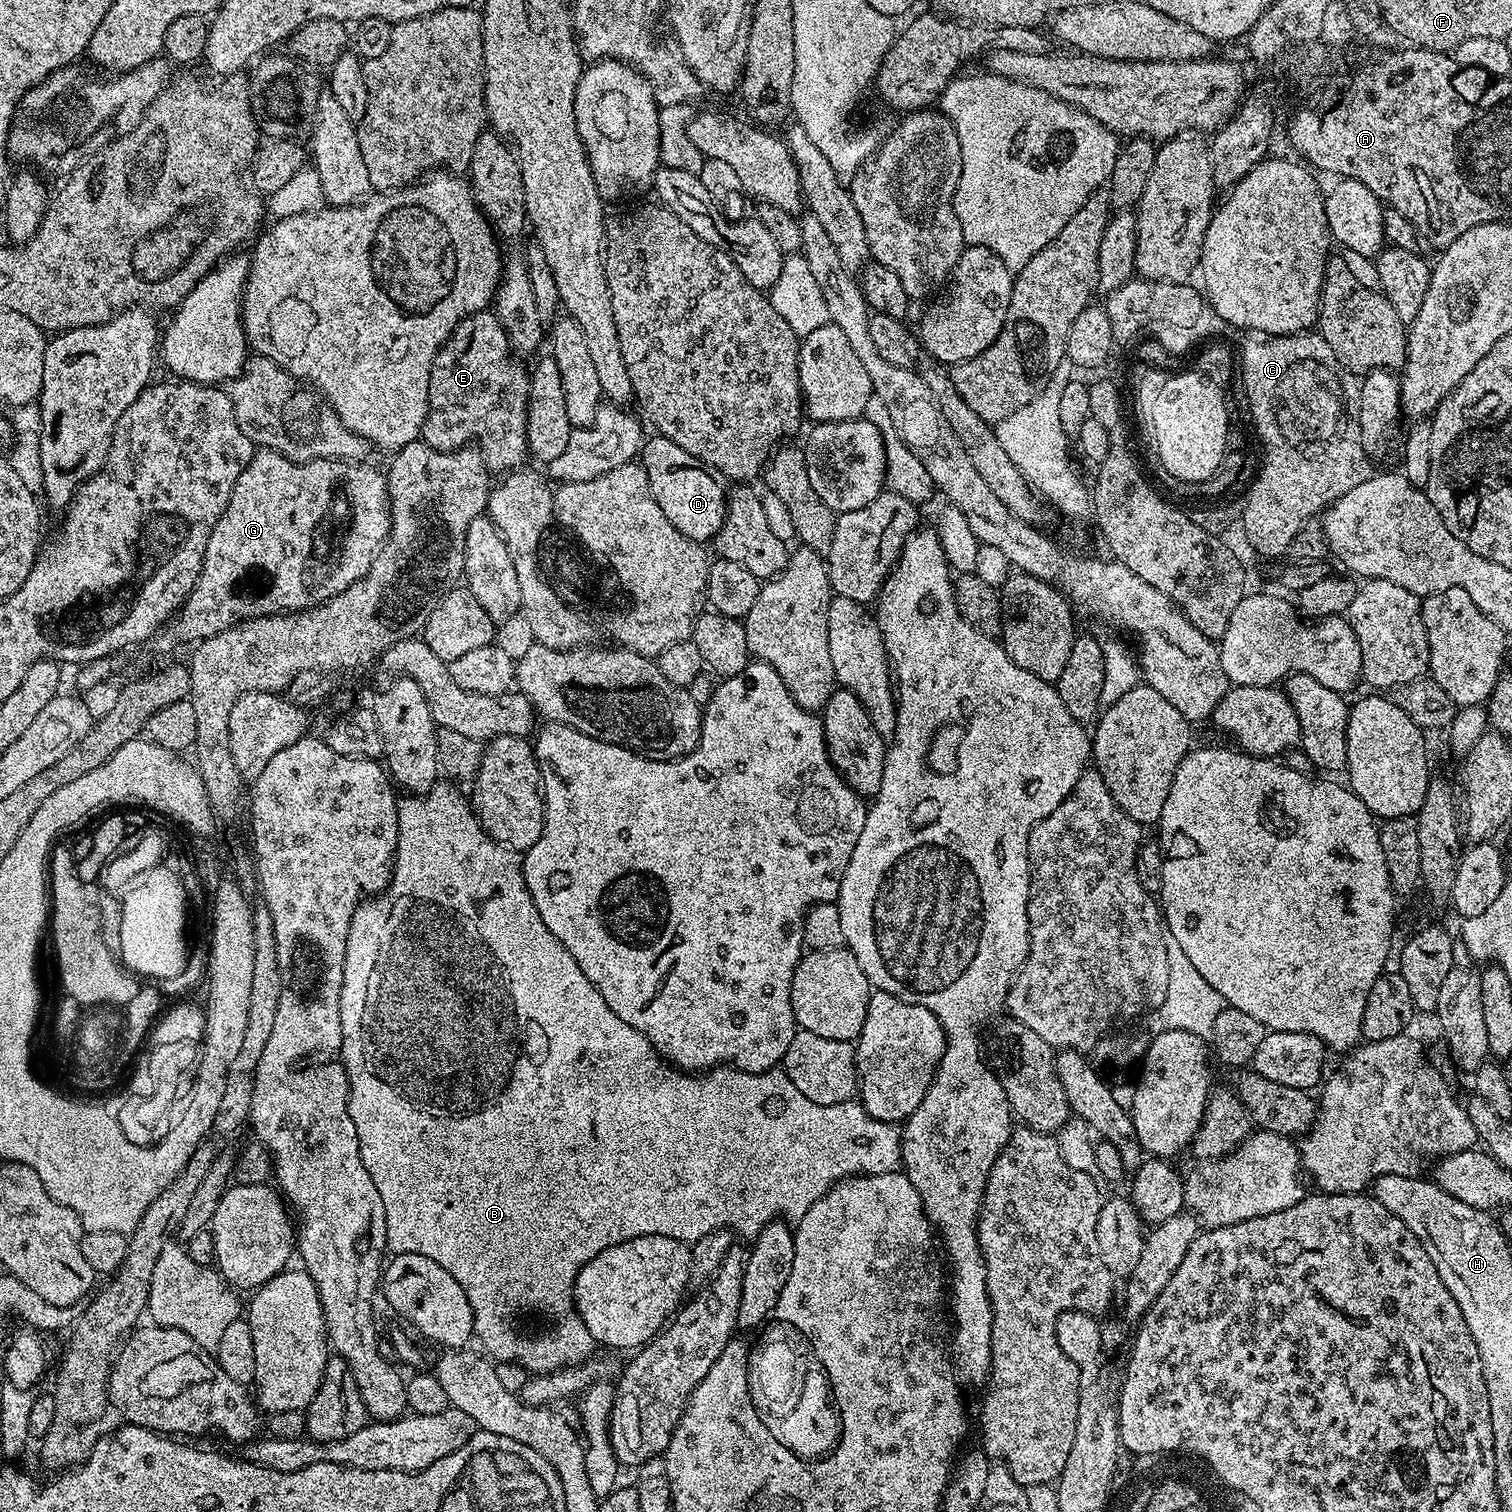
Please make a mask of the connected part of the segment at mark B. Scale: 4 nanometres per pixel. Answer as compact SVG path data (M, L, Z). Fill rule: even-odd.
M436 782L436 783L435 783L435 784L434 784L434 785L433 785L433 787L432 787L432 788L431 788L431 789L429 789L429 791L428 791L428 792L426 792L426 793L424 793L424 794L423 794L423 795L415 795L415 794L408 794L408 795L405 795L405 796L404 796L404 797L406 797L406 798L405 798L405 800L404 800L404 797L403 797L403 799L401 799L401 800L400 800L400 801L399 801L399 803L397 803L397 805L396 805L396 809L397 809L397 810L398 810L398 838L397 838L397 839L396 839L396 858L395 858L395 860L393 860L393 861L392 861L392 878L391 878L391 880L389 880L389 881L388 881L388 886L387 886L387 888L385 888L385 889L384 889L384 891L383 891L383 892L381 892L381 893L379 893L379 894L376 894L376 895L373 895L373 896L372 896L372 897L371 897L371 898L364 898L364 899L361 899L361 901L360 901L360 904L359 904L359 906L358 906L358 907L356 907L356 909L355 909L355 910L354 910L354 918L353 918L353 919L352 919L352 921L351 921L351 922L350 922L350 934L349 934L349 935L348 935L348 937L347 937L347 938L346 938L346 962L345 962L345 963L344 963L344 969L343 969L343 970L342 970L342 982L341 982L341 983L340 983L340 1037L341 1037L341 1038L342 1038L342 1046L341 1046L341 1047L340 1047L340 1059L341 1059L341 1060L343 1060L343 1062L344 1062L344 1069L345 1069L345 1070L346 1070L346 1074L347 1074L347 1075L348 1075L348 1113L349 1113L349 1114L350 1114L350 1118L354 1118L354 1126L355 1126L355 1127L356 1127L356 1129L357 1129L357 1130L358 1130L358 1146L359 1146L359 1147L360 1147L360 1157L361 1157L361 1158L362 1158L362 1162L363 1162L363 1163L364 1163L364 1165L365 1165L365 1166L366 1166L366 1170L370 1170L370 1178L374 1178L374 1186L378 1186L378 1194L382 1194L382 1206L386 1206L386 1238L387 1238L387 1239L388 1239L388 1247L387 1247L387 1251L388 1251L388 1252L389 1252L389 1253L392 1253L392 1254L395 1254L395 1253L398 1253L398 1252L413 1252L413 1253L414 1253L414 1254L426 1254L426 1258L434 1258L434 1262L438 1262L438 1266L442 1266L442 1270L446 1270L446 1274L450 1274L450 1278L454 1278L454 1282L458 1282L458 1286L462 1286L462 1287L463 1287L463 1288L464 1288L464 1293L465 1293L465 1294L466 1294L466 1298L467 1298L467 1299L468 1299L468 1301L469 1301L469 1302L470 1302L470 1310L471 1310L471 1311L472 1311L472 1330L473 1330L473 1333L474 1333L474 1336L475 1336L475 1339L476 1339L476 1340L477 1340L477 1341L478 1341L478 1340L479 1340L479 1339L480 1339L480 1344L481 1344L481 1346L480 1346L480 1345L479 1345L479 1347L480 1347L480 1348L481 1348L481 1349L483 1349L483 1351L484 1351L484 1352L485 1352L485 1353L487 1353L487 1355L488 1355L488 1356L489 1356L489 1357L491 1357L491 1359L492 1359L492 1360L493 1360L493 1361L496 1361L496 1362L501 1362L501 1361L500 1361L500 1360L505 1360L505 1362L506 1362L506 1363L508 1363L508 1364L517 1364L517 1366L518 1366L518 1367L520 1367L520 1368L525 1368L525 1370L526 1370L526 1371L528 1371L528 1374L547 1374L547 1373L549 1373L549 1372L556 1372L556 1371L557 1371L557 1370L558 1370L558 1369L560 1369L560 1368L571 1368L571 1367L572 1367L572 1365L574 1365L574 1364L582 1364L582 1363L584 1363L584 1361L585 1361L585 1360L587 1360L587 1359L589 1359L589 1357L591 1357L591 1356L592 1356L592 1355L593 1355L593 1352L592 1352L592 1348L593 1348L593 1349L595 1349L595 1348L596 1348L596 1347L597 1347L597 1342L596 1342L596 1340L595 1340L595 1339L594 1339L594 1338L593 1338L593 1336L592 1336L592 1335L591 1335L591 1334L590 1334L590 1330L586 1330L586 1326L585 1326L585 1325L584 1325L584 1321L583 1321L583 1320L581 1320L581 1319L580 1319L580 1317L579 1317L579 1315L578 1315L578 1313L577 1313L577 1311L576 1311L576 1309L575 1309L575 1307L574 1307L574 1289L575 1289L575 1287L576 1287L576 1279L577 1279L577 1278L578 1278L578 1274L579 1274L579 1273L580 1273L580 1271L581 1271L581 1270L582 1270L582 1266L586 1266L586 1262L590 1262L590 1258L594 1258L594 1257L595 1257L595 1256L596 1256L596 1255L597 1255L597 1254L598 1254L598 1253L599 1253L599 1252L601 1252L601 1251L602 1251L602 1250L606 1250L606 1249L607 1249L607 1248L609 1248L609 1247L610 1247L610 1246L614 1246L614 1245L615 1245L615 1244L617 1244L617 1243L618 1243L618 1242L626 1242L626 1241L627 1241L627 1240L633 1240L633 1238L634 1238L634 1237L636 1237L636 1236L675 1236L675 1237L677 1237L677 1238L683 1238L683 1239L684 1239L684 1240L685 1240L685 1241L688 1241L688 1242L695 1242L695 1241L696 1241L696 1240L698 1240L698 1239L700 1239L700 1238L702 1238L702 1237L703 1237L703 1236L705 1236L705 1235L706 1235L706 1234L710 1234L710 1233L711 1233L711 1232L713 1232L713 1231L714 1231L714 1230L718 1230L718 1229L719 1229L719 1228L722 1228L722 1229L725 1229L725 1230L731 1230L731 1231L732 1231L732 1232L733 1232L733 1233L736 1233L736 1234L738 1234L738 1232L745 1232L745 1234L746 1234L746 1235L748 1235L748 1238L754 1238L754 1237L756 1237L756 1235L758 1235L758 1233L759 1233L759 1232L761 1232L761 1230L762 1230L762 1229L763 1229L763 1228L764 1228L764 1227L765 1227L765 1226L766 1226L766 1225L768 1225L768 1223L769 1223L769 1222L770 1222L770 1221L771 1221L771 1220L779 1220L779 1219L781 1219L781 1218L783 1218L783 1219L784 1219L784 1220L785 1220L785 1221L788 1221L788 1222L798 1222L798 1221L800 1221L800 1220L801 1220L801 1219L802 1219L802 1217L804 1217L804 1215L805 1215L805 1214L806 1214L806 1210L810 1210L810 1206L814 1206L814 1202L818 1202L818 1198L822 1198L822 1197L823 1197L823 1196L825 1196L825 1195L826 1195L826 1193L827 1193L827 1192L829 1192L829 1190L830 1190L830 1189L832 1189L832 1188L833 1188L833 1186L835 1186L835 1185L836 1185L836 1184L837 1184L837 1182L839 1182L839 1180L845 1180L845 1179L846 1179L846 1177L848 1177L848 1176L854 1176L854 1175L857 1175L857 1174L863 1174L863 1175L866 1175L866 1176L873 1176L873 1175L874 1175L874 1174L886 1174L886 1173L887 1173L887 1172L899 1172L899 1171L901 1171L901 1168L902 1168L902 1165L901 1165L901 1162L900 1162L900 1133L901 1133L901 1129L900 1129L900 1128L899 1128L899 1127L897 1127L897 1125L896 1125L896 1124L887 1124L887 1123L886 1123L886 1122L882 1122L882 1121L881 1121L881 1120L875 1120L875 1119L874 1119L874 1118L870 1118L870 1114L869 1114L869 1113L868 1113L868 1112L867 1112L867 1110L866 1110L866 1109L864 1109L864 1106L863 1106L863 1104L861 1104L861 1103L859 1103L859 1102L857 1102L857 1101L856 1101L856 1100L855 1100L855 1099L851 1099L851 1100L847 1100L847 1101L846 1101L846 1102L838 1102L838 1103L837 1103L837 1104L835 1104L835 1105L834 1105L834 1106L818 1106L818 1102L810 1102L810 1098L806 1098L806 1094L801 1094L801 1092L800 1092L800 1091L798 1091L798 1086L794 1086L794 1082L790 1082L790 1078L789 1078L789 1077L788 1077L788 1075L787 1075L787 1074L785 1074L785 1072L784 1072L784 1071L782 1071L782 1070L769 1070L769 1071L766 1071L766 1072L740 1072L740 1071L739 1071L739 1070L737 1070L737 1068L734 1068L734 1067L731 1067L731 1066L721 1066L721 1067L719 1067L719 1068L709 1068L709 1069L707 1069L707 1071L705 1071L705 1072L704 1072L704 1073L703 1073L703 1074L693 1074L693 1073L691 1073L691 1072L686 1072L686 1071L683 1071L683 1070L681 1070L681 1069L679 1069L679 1068L677 1068L677 1067L675 1067L675 1066L673 1066L673 1065L671 1065L671 1064L669 1064L669 1063L667 1063L667 1062L666 1062L666 1061L665 1061L665 1059L664 1059L664 1057L663 1057L663 1056L661 1056L661 1055L660 1055L660 1053L659 1053L659 1052L657 1052L657 1051L656 1051L656 1049L655 1049L655 1048L653 1048L653 1047L652 1047L652 1045L651 1045L651 1044L649 1044L649 1042L648 1042L648 1039L647 1039L647 1038L645 1038L645 1036L643 1036L643 1035L642 1035L642 1034L638 1034L638 1030L634 1030L634 1026L626 1026L626 1022L622 1022L622 1018L618 1018L618 1014L614 1014L614 1010L610 1010L610 1006L606 1006L606 1002L605 1002L605 1001L604 1001L604 999L603 999L603 998L602 998L602 994L598 994L598 990L597 990L597 989L596 989L596 987L594 987L594 986L593 986L593 984L592 984L592 983L591 983L591 982L590 982L590 978L586 978L586 974L582 974L582 970L578 970L578 962L574 962L574 957L572 957L572 956L571 956L571 954L570 954L570 950L566 950L566 946L562 946L562 942L558 942L558 938L554 938L554 934L550 934L550 930L546 930L546 922L542 922L542 918L541 918L541 917L540 917L540 915L539 915L539 914L538 914L538 906L534 906L534 898L530 898L530 890L529 890L529 889L528 889L528 887L527 887L527 886L526 886L526 878L525 878L525 877L524 877L524 861L523 861L523 859L522 859L522 856L521 856L521 853L518 853L518 852L516 852L516 851L514 851L514 850L513 850L513 849L512 849L512 848L507 848L507 847L506 847L506 846L505 846L505 844L500 844L500 843L499 843L499 842L497 842L497 841L496 841L496 840L492 840L492 839L491 839L491 838L490 838L490 837L489 837L489 836L488 836L488 835L486 835L486 834L485 834L485 832L484 832L484 828L483 828L483 827L482 827L482 826L481 826L481 824L480 824L480 819L479 819L479 818L477 818L477 816L476 816L476 814L475 814L475 812L473 812L473 811L472 811L472 805L471 805L471 803L470 803L470 800L469 800L469 797L468 797L468 796L467 796L467 795L465 795L465 793L464 793L464 796L463 796L463 794L462 794L462 793L460 793L460 792L459 792L459 790L458 790L458 789L456 789L456 788L459 788L459 787L456 787L456 786L453 786L453 785L452 785L452 784L451 784L451 783L448 783L448 782L443 782L443 783L444 783L444 784L442 784L442 782ZM523 1308L529 1308L529 1310L530 1310L530 1311L532 1311L532 1312L548 1312L548 1311L552 1311L552 1316L553 1316L553 1318L554 1318L554 1319L556 1319L556 1325L554 1325L554 1326L553 1326L553 1328L552 1328L552 1329L550 1329L550 1330L549 1330L549 1332L544 1332L544 1333L542 1333L542 1334L541 1334L541 1336L523 1336L523 1334L522 1334L522 1333L520 1333L520 1332L515 1332L515 1330L514 1330L514 1329L512 1329L512 1319L514 1319L514 1318L515 1318L515 1316L516 1316L516 1312L520 1312L520 1311L522 1311L522 1310L523 1310Z

